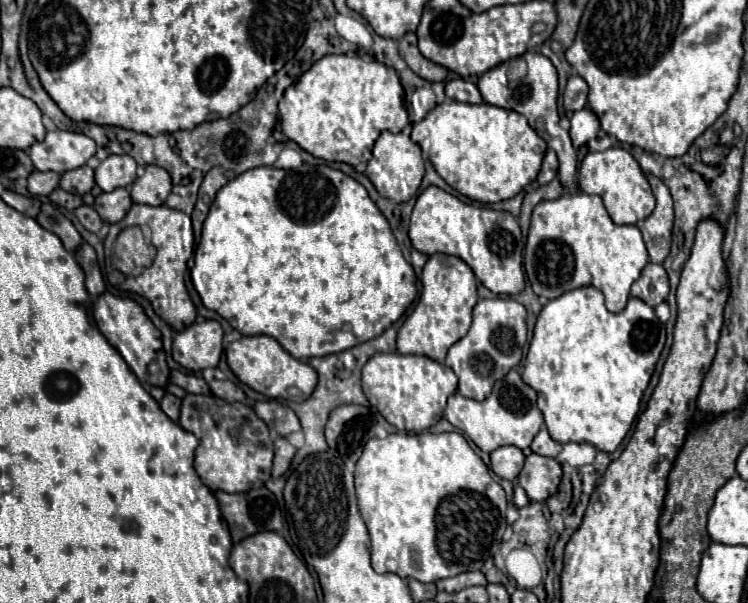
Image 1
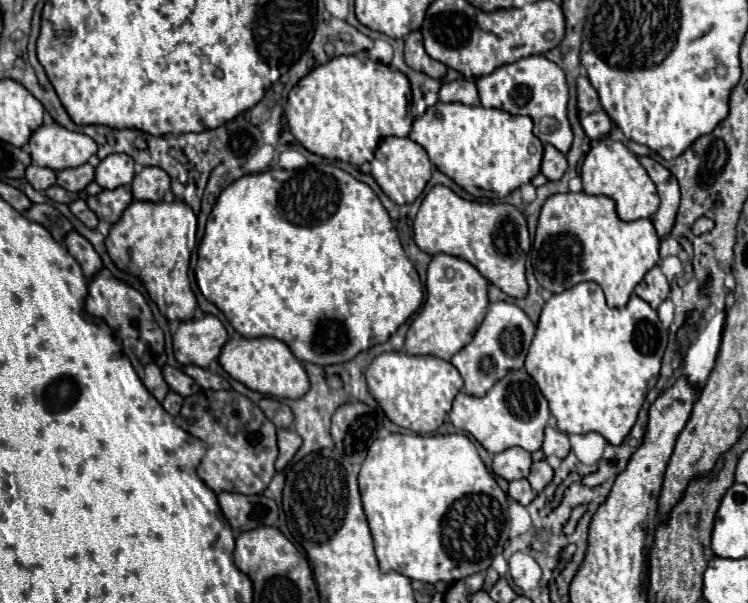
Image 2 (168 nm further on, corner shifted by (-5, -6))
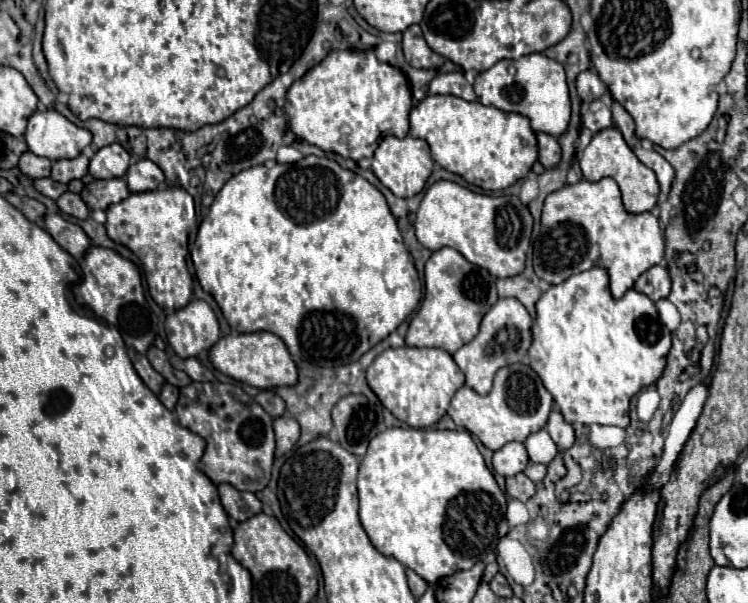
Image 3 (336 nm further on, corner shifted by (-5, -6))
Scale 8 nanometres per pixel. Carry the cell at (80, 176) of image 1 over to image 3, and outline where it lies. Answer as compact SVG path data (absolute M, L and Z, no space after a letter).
M81 153L73 159L59 159L51 167L51 179L59 183L69 183L71 179L81 179L87 173L89 159Z

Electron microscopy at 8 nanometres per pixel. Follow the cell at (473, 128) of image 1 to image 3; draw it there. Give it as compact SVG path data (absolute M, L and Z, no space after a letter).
M427 95L413 107L409 121L409 135L425 139L431 147L431 157L443 169L487 191L499 191L513 185L523 179L537 161L535 133L529 119L519 113L507 113L455 95Z

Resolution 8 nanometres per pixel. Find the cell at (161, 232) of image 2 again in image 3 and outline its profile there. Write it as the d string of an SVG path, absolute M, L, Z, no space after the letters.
M167 187L143 193L131 193L121 203L107 207L107 235L115 243L129 247L143 265L147 289L167 313L185 307L191 301L191 275L187 269L188 241L198 231L194 199L183 187Z

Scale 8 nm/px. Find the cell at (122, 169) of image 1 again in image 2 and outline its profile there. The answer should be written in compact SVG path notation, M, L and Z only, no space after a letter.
M107 155L95 169L95 181L103 189L117 189L117 187L131 187L135 177L135 163L129 155Z

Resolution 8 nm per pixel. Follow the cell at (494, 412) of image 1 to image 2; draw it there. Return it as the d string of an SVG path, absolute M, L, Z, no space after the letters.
M521 369L511 371L501 381L497 381L485 397L459 393L453 401L453 409L449 411L449 419L457 429L471 433L493 455L507 451L509 447L521 447L533 453L541 449L543 429L549 421L549 407L537 383L527 375L527 371Z

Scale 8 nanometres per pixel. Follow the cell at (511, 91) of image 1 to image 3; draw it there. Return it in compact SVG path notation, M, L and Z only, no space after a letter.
M529 53L519 59L501 59L491 69L481 71L475 77L473 87L479 103L529 117L531 129L535 133L549 133L553 137L559 137L567 131L571 105L569 89L565 89L565 71L561 63L549 59L543 53Z

